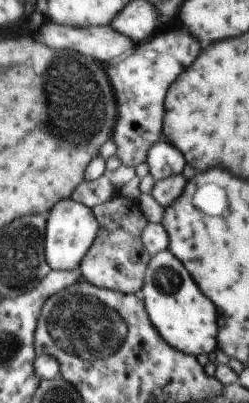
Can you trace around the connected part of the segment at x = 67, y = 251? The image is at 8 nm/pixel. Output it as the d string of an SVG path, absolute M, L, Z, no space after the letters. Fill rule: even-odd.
M71 198L61 200L47 213L45 228L45 256L48 266L56 271L80 268L81 261L95 240L99 224L89 205Z

